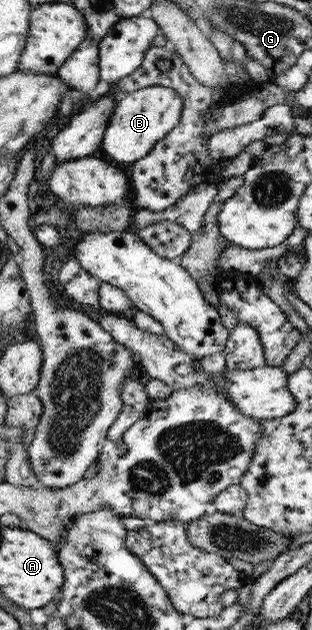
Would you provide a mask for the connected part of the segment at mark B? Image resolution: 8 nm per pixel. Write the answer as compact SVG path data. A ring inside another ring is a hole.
M155 86L124 95L113 115L109 131L106 132L103 149L106 156L117 163L135 163L149 157L154 146L165 140L169 133L181 123L184 98L174 89Z

